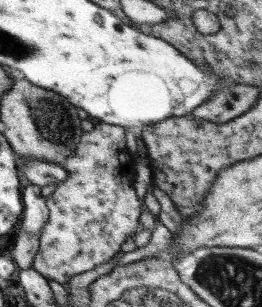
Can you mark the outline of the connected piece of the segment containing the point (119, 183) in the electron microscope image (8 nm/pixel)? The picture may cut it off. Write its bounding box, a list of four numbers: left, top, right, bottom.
[32,121,141,284]

